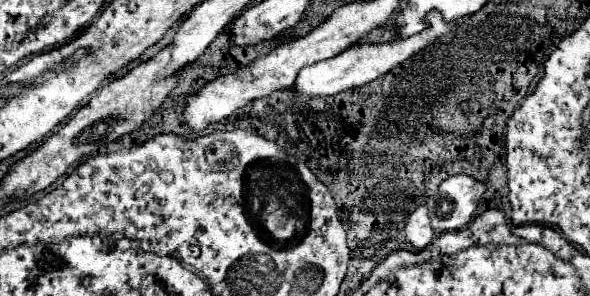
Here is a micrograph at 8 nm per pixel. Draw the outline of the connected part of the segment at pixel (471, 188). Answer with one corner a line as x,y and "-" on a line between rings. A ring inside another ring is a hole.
466,174
446,178
426,200
432,228
436,232
452,232
466,226
484,190
486,186
482,182

